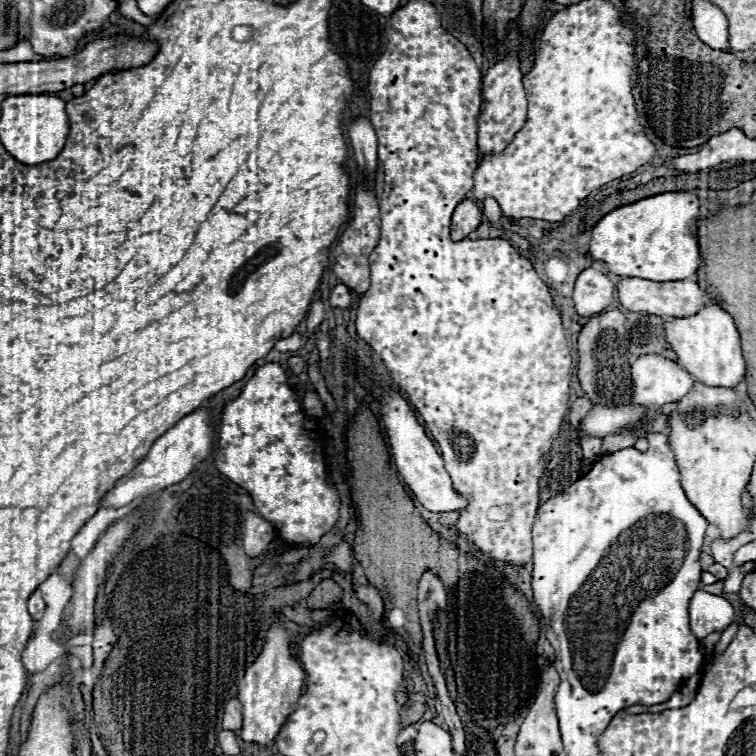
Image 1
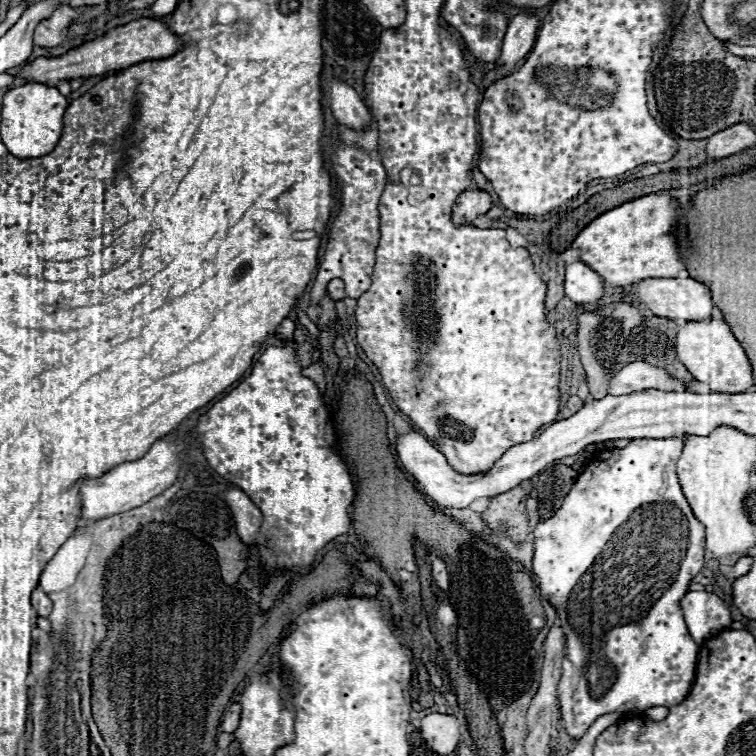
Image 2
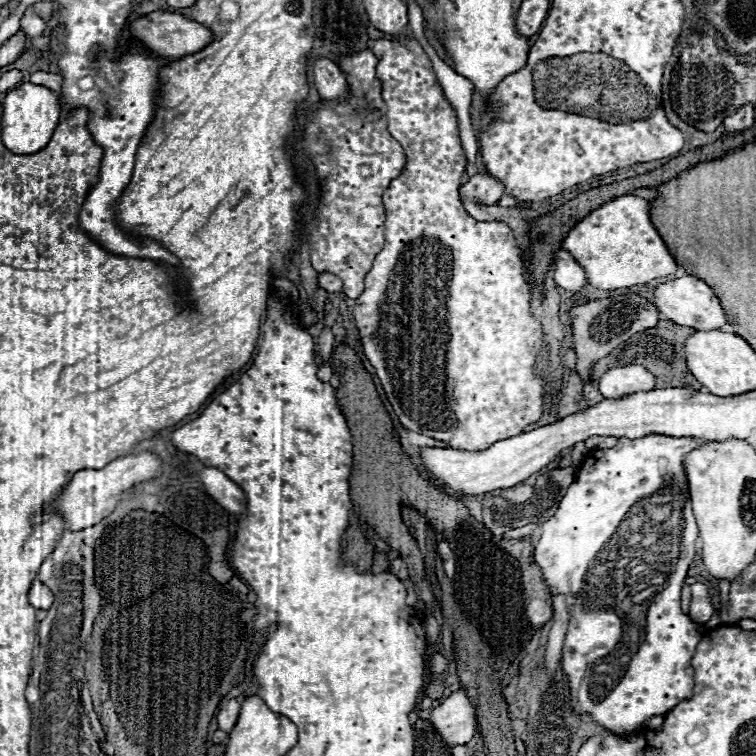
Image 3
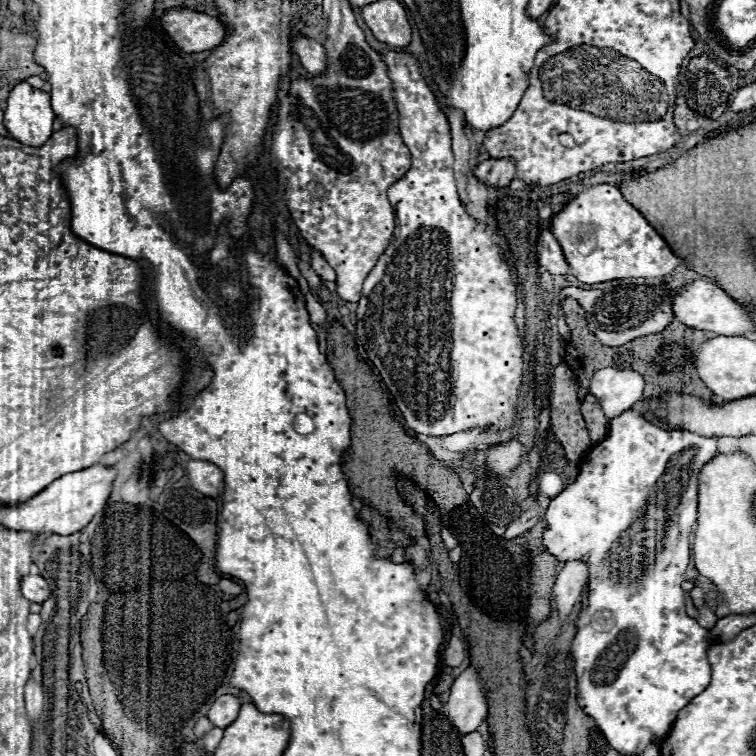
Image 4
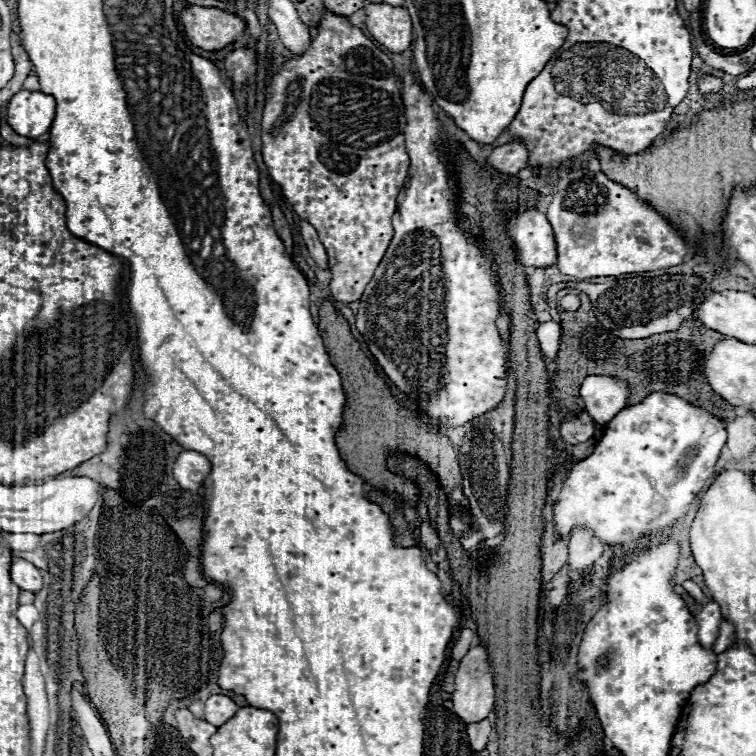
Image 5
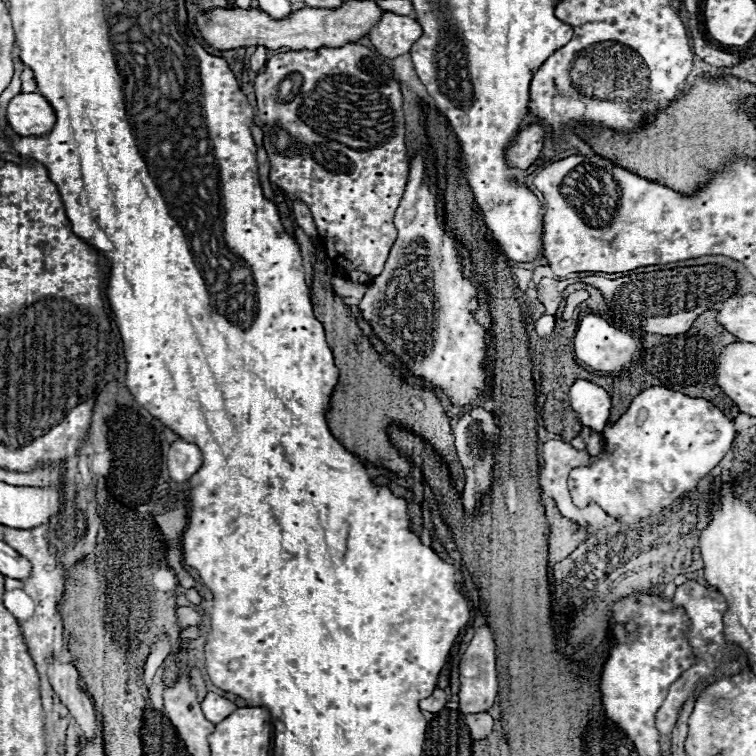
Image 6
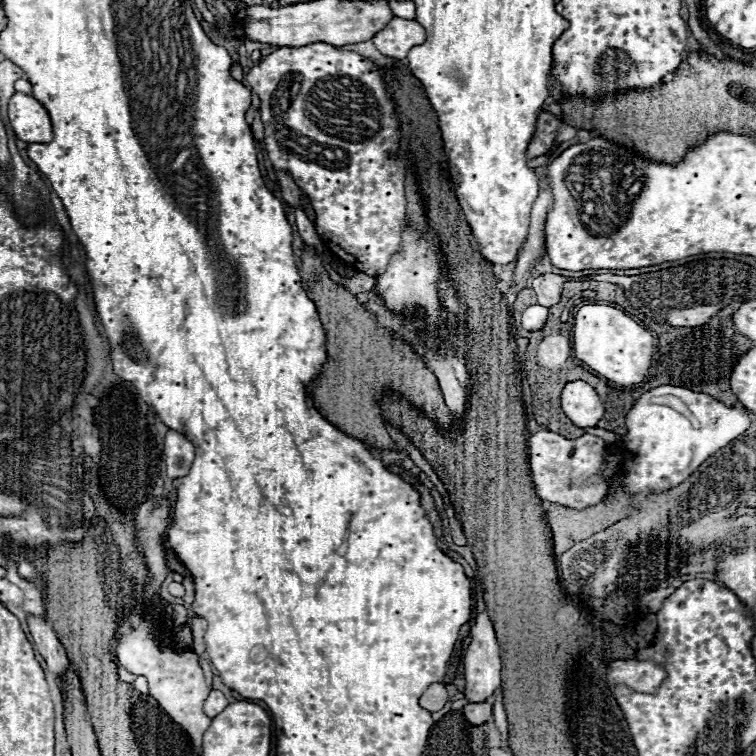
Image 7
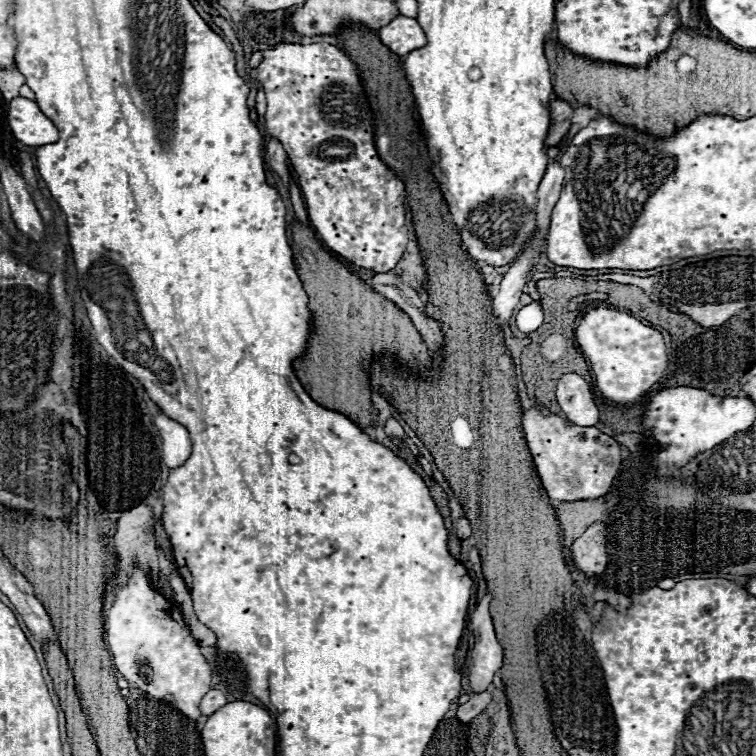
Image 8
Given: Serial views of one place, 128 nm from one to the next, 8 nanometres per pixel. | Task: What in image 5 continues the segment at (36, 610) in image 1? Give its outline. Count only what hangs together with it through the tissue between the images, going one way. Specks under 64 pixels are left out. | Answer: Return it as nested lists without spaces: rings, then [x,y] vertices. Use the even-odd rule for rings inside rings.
[[[14,558],[12,568],[10,568],[10,574],[12,574],[12,582],[16,586],[20,586],[22,590],[34,592],[34,594],[44,584],[40,570],[34,564],[30,564],[28,560],[22,560],[22,558]]]

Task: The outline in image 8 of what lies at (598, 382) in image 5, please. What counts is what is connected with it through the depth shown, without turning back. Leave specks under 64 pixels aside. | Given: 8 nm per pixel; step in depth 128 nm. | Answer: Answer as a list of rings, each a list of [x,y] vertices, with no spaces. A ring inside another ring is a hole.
[[[564,374],[556,388],[556,398],[566,418],[576,426],[594,426],[598,422],[598,408],[588,382],[578,374]]]

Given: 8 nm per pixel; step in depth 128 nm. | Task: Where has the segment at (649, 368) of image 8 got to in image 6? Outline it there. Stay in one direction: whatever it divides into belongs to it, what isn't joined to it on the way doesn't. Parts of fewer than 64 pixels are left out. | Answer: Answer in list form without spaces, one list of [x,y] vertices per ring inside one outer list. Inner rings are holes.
[[[590,312],[580,318],[580,326],[574,336],[574,352],[578,360],[586,362],[594,370],[622,372],[622,370],[628,370],[630,364],[640,356],[640,338],[634,336],[632,332],[612,326],[608,320],[604,320],[604,316]]]

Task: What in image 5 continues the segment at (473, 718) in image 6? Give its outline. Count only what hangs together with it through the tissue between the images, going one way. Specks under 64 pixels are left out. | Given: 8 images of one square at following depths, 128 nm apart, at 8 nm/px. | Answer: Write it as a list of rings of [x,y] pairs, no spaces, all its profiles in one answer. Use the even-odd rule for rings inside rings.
[[[482,720],[482,722],[468,726],[468,742],[470,742],[472,752],[482,752],[486,748],[490,730],[492,730],[492,726],[488,720]]]

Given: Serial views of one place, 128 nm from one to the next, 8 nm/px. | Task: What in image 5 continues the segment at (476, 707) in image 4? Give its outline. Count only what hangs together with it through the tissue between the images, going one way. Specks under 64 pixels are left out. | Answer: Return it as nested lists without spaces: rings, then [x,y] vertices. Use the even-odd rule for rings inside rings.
[[[482,646],[472,648],[462,660],[452,692],[454,714],[466,724],[484,720],[494,710],[494,686],[488,654]]]

